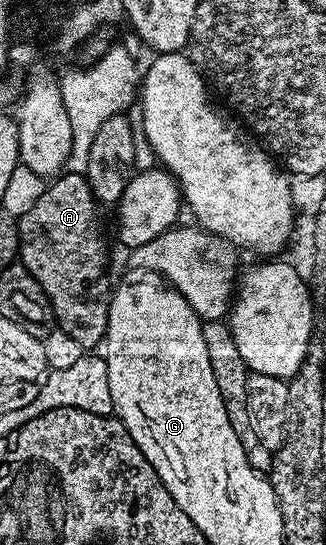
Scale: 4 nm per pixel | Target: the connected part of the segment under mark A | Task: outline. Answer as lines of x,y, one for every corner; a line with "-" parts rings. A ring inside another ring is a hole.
66,171
45,186
27,214
17,218
20,263
44,287
57,328
76,339
83,351
97,350
105,342
112,296
98,209
85,176

